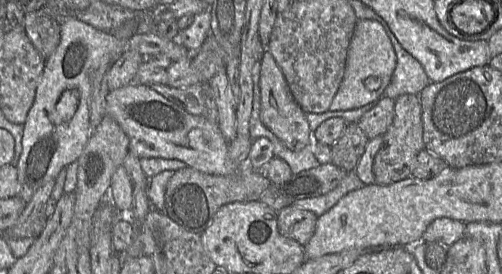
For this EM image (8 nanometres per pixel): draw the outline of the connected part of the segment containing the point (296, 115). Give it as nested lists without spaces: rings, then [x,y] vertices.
[[[265,50],[261,61],[259,87],[261,94],[260,119],[284,145],[293,152],[304,149],[311,141],[306,114],[292,96],[286,79],[270,52]]]

